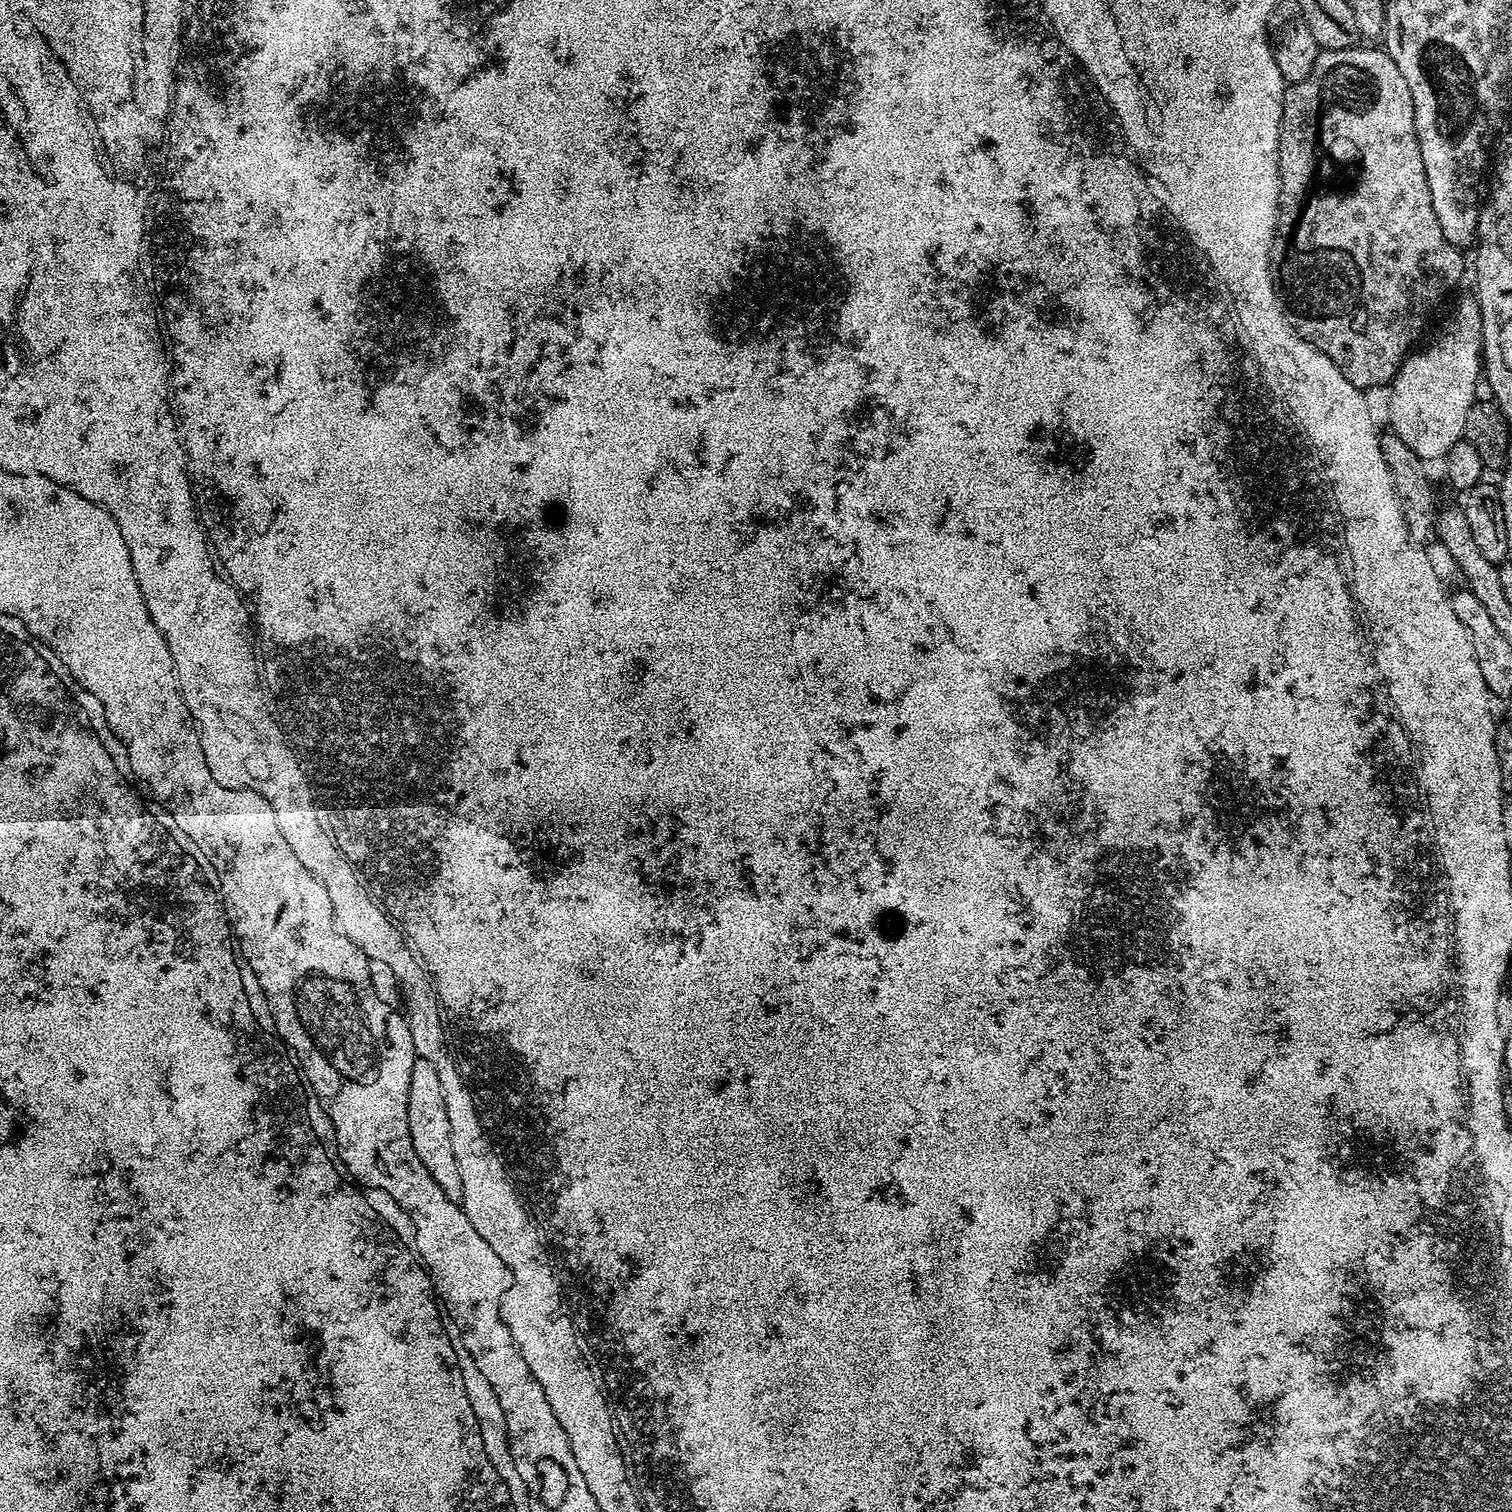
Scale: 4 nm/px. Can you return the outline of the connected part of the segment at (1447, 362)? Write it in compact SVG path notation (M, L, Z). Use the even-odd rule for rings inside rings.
M1475 295L1459 296L1455 297L1456 305L1453 306L1448 321L1441 326L1440 333L1421 352L1416 350L1404 357L1396 377L1387 389L1391 431L1426 462L1443 461L1450 446L1464 439L1466 414L1470 406L1476 403L1475 386L1482 380L1482 310Z

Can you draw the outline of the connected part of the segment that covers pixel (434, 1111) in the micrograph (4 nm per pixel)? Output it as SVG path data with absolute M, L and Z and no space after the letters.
M419 1056L411 1071L410 1094L407 1098L407 1122L410 1124L411 1144L430 1176L434 1178L446 1198L456 1203L462 1202L462 1176L458 1174L458 1164L454 1157L454 1146L450 1142L449 1115L446 1114L442 1098L438 1072L426 1059Z

